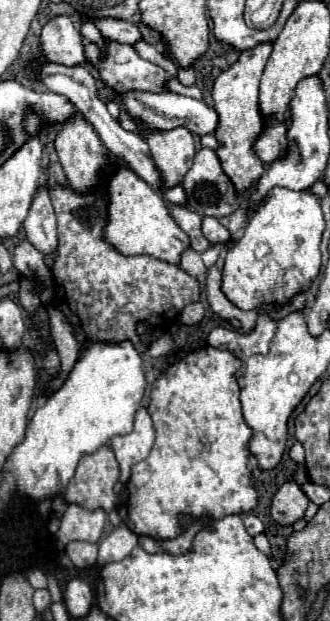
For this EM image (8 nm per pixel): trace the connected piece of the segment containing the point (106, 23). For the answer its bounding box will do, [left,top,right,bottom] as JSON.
[94,18,142,44]

